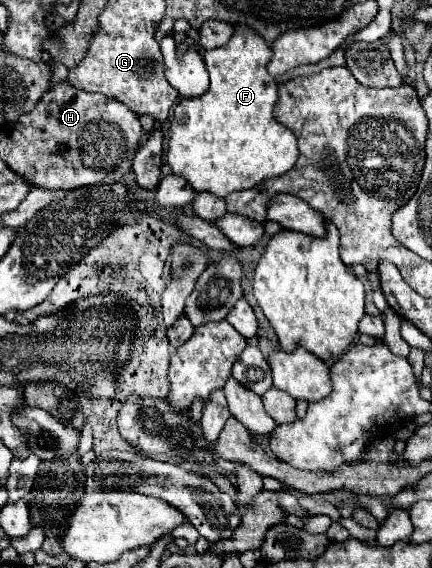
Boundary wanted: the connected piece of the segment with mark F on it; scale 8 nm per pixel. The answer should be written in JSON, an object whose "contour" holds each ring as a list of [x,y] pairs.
{"contour":[[[234,24],[234,32],[228,44],[204,54],[210,88],[194,102],[176,106],[168,140],[172,172],[186,178],[196,192],[208,190],[222,198],[234,190],[252,188],[266,178],[282,176],[298,160],[294,132],[274,116],[278,84],[266,72],[272,48],[250,26]]]}

